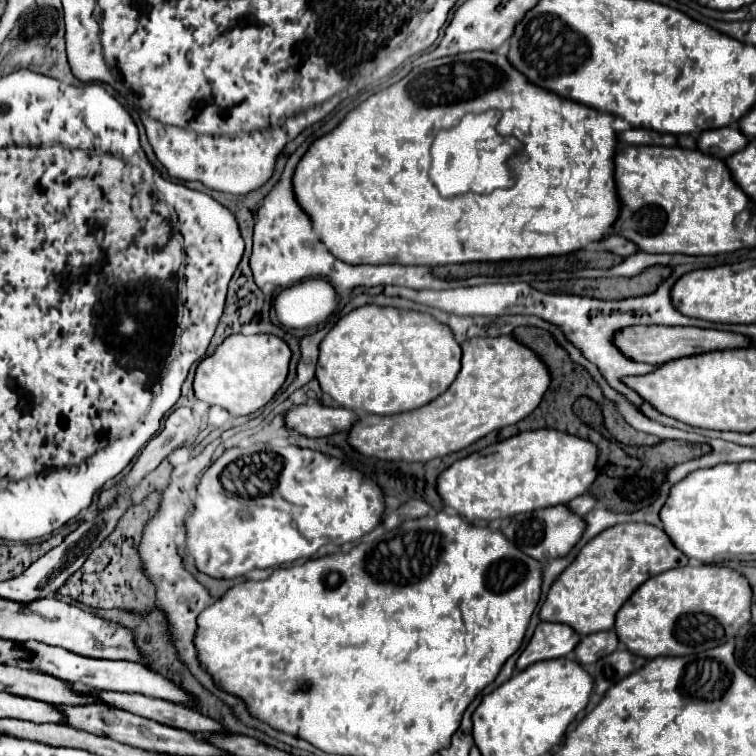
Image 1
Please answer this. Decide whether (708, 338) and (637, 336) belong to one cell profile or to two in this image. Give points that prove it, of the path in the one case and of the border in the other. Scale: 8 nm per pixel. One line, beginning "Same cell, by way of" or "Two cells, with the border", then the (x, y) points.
Same cell, by way of (671, 334)

